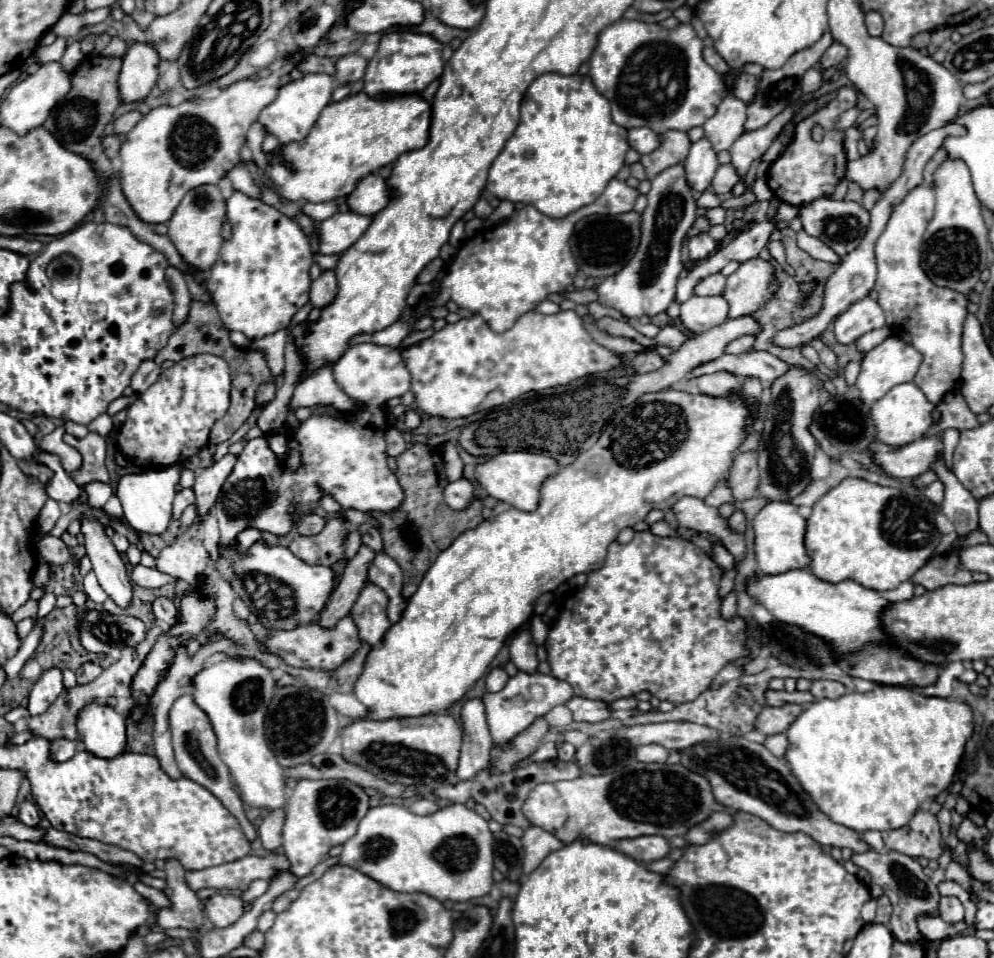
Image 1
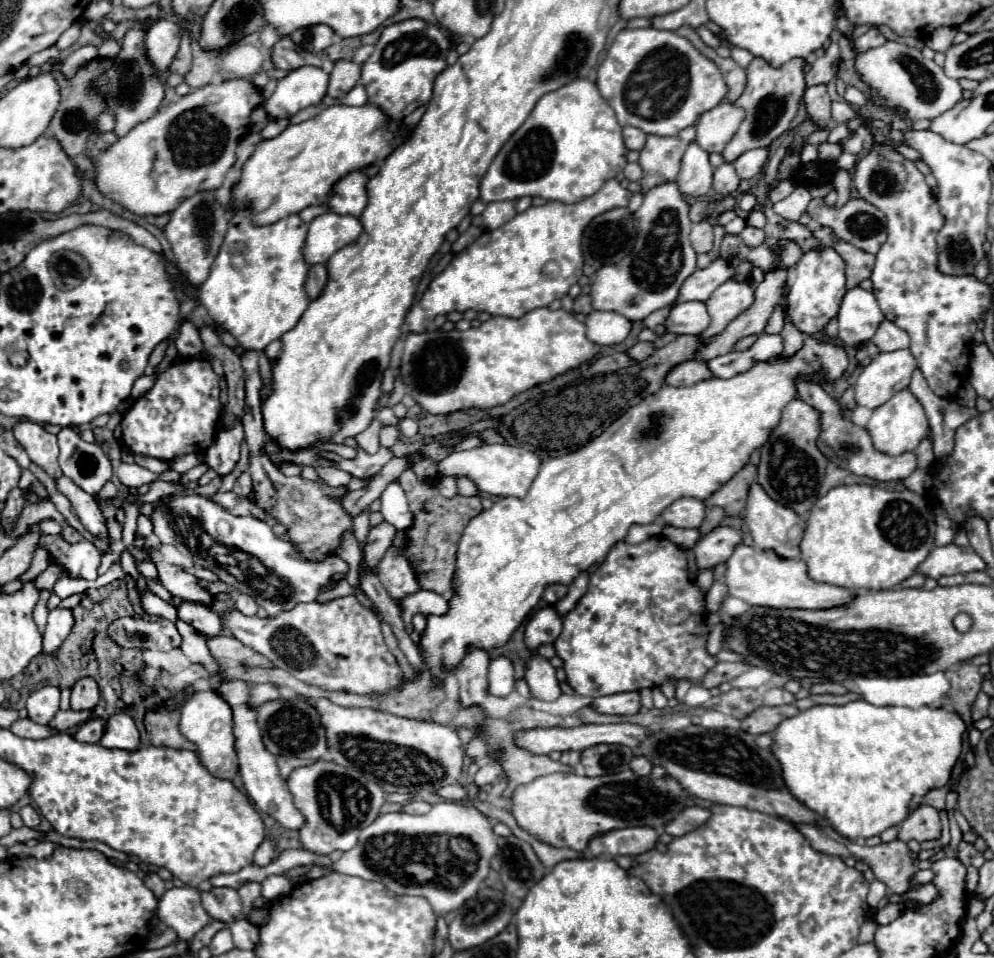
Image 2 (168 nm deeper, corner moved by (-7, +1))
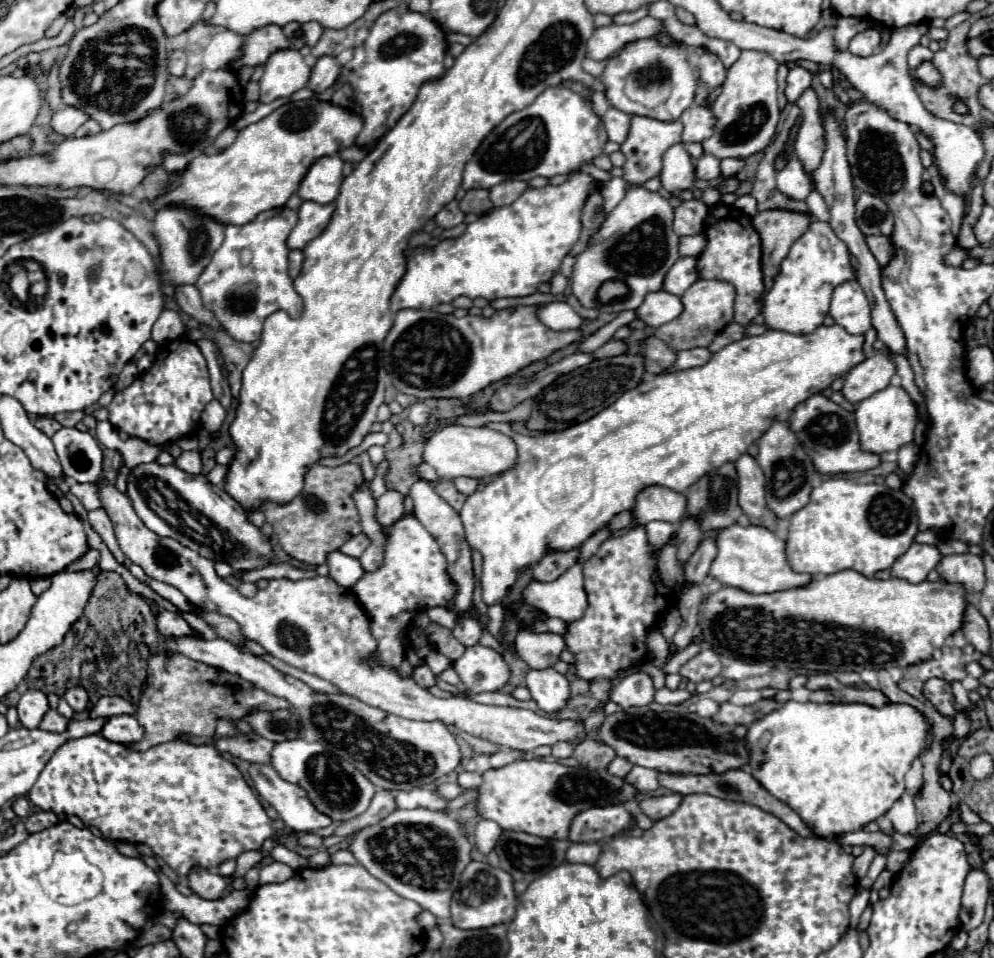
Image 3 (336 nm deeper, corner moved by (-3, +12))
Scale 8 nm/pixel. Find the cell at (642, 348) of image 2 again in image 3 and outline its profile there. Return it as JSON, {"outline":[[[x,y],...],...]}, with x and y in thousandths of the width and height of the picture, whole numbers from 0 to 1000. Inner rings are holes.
{"outline":[[[616,353],[616,355],[612,355],[606,363],[602,363],[602,365],[598,367],[598,372],[600,372],[600,374],[614,374],[614,372],[628,370],[630,365],[632,365],[632,359],[630,359],[628,355],[620,355],[620,353]]]}

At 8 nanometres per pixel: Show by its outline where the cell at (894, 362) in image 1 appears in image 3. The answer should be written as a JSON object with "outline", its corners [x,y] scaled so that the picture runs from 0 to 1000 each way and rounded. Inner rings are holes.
{"outline":[[[881,367],[853,388],[847,411],[857,422],[863,422],[865,418],[871,418],[873,413],[889,407],[899,390],[901,378],[897,376],[897,370]]]}

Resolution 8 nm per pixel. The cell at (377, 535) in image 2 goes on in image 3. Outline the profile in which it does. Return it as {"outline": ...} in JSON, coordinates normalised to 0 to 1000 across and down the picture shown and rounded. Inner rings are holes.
{"outline":[[[390,511],[384,520],[378,522],[378,543],[382,545],[384,551],[390,551],[404,541],[404,537],[406,537],[404,522],[406,522],[406,518],[398,511]]]}

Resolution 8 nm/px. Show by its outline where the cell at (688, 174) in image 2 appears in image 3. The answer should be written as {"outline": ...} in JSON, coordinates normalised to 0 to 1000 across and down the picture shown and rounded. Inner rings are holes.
{"outline":[[[678,150],[668,161],[668,173],[664,180],[666,196],[672,200],[684,200],[696,196],[700,188],[700,171],[698,165],[692,161],[688,150]]]}

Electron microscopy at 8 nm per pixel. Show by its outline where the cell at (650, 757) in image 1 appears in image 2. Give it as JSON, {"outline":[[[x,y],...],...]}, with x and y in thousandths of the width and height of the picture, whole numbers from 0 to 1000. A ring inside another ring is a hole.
{"outline":[[[638,790],[638,792],[636,792],[636,796],[634,796],[634,805],[636,805],[638,809],[642,809],[642,811],[652,809],[652,807],[654,807],[654,803],[656,803],[656,796],[652,796],[652,792]]]}

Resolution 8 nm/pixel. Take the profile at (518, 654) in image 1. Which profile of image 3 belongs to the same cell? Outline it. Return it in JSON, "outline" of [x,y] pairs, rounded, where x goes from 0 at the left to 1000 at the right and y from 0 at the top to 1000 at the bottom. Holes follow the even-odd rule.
{"outline":[[[557,697],[547,699],[533,699],[529,704],[529,716],[535,724],[535,731],[547,743],[561,743],[569,737],[573,729],[573,716],[567,704],[559,701]]]}

